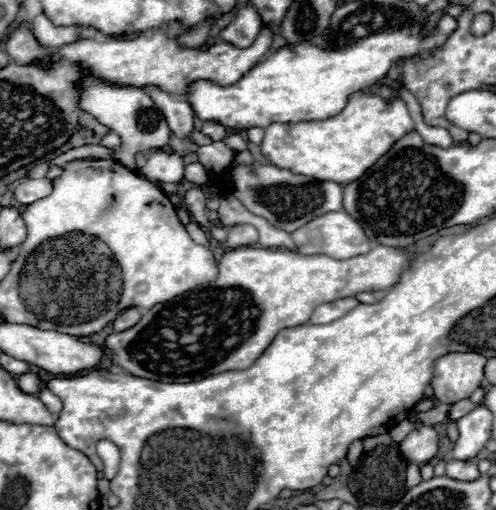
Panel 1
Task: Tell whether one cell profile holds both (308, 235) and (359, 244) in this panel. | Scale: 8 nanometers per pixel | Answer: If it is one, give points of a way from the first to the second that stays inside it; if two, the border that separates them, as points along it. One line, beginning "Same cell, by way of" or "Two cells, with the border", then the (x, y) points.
Same cell, by way of (356, 248)

